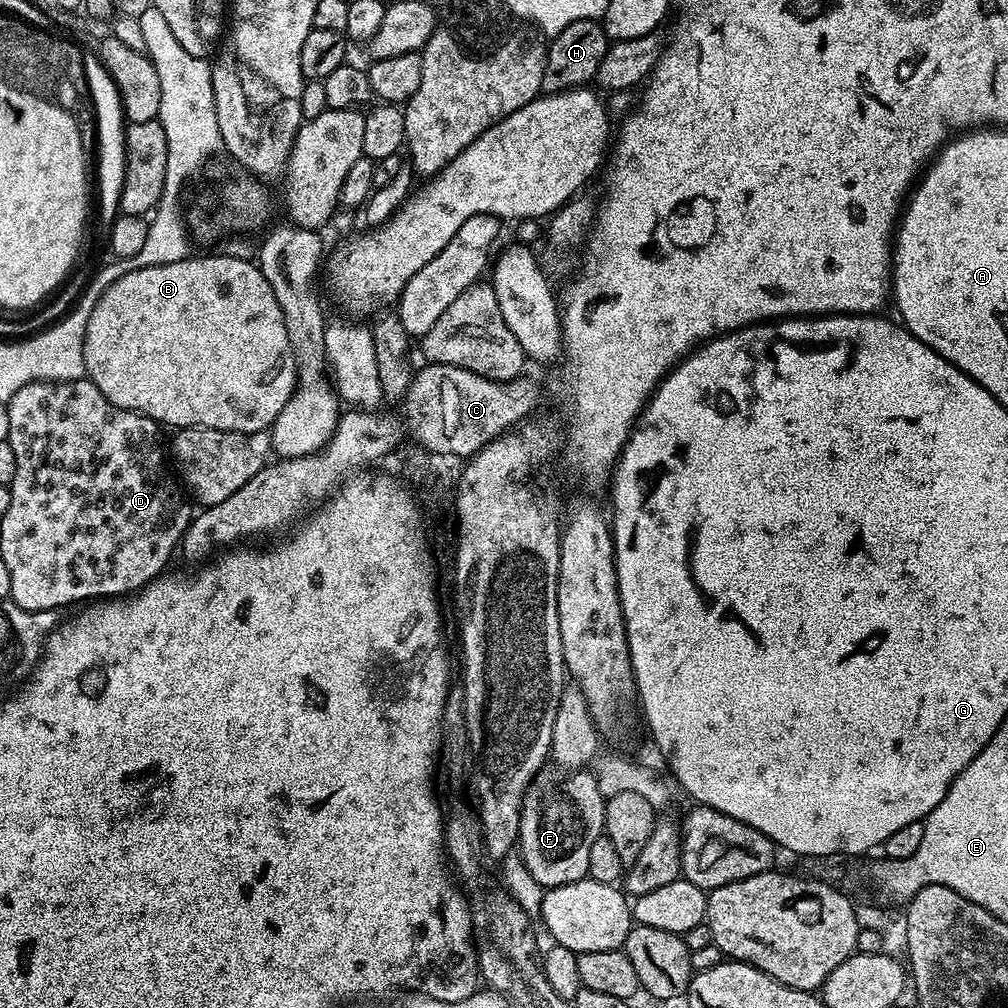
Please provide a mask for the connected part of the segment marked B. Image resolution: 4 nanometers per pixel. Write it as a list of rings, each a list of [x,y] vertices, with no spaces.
[[[192,254],[182,262],[170,262],[166,266],[135,268],[122,274],[122,278],[115,280],[98,298],[90,314],[90,322],[86,322],[84,371],[87,379],[91,380],[94,386],[98,386],[98,390],[102,390],[102,394],[114,406],[131,412],[140,412],[161,426],[169,424],[172,430],[209,428],[223,432],[262,432],[271,429],[278,414],[282,414],[282,406],[290,402],[298,379],[296,359],[292,353],[290,338],[286,334],[282,306],[278,306],[278,298],[274,298],[274,290],[270,290],[270,282],[266,282],[259,267],[251,259],[243,260],[227,254],[221,254],[221,256]]]

